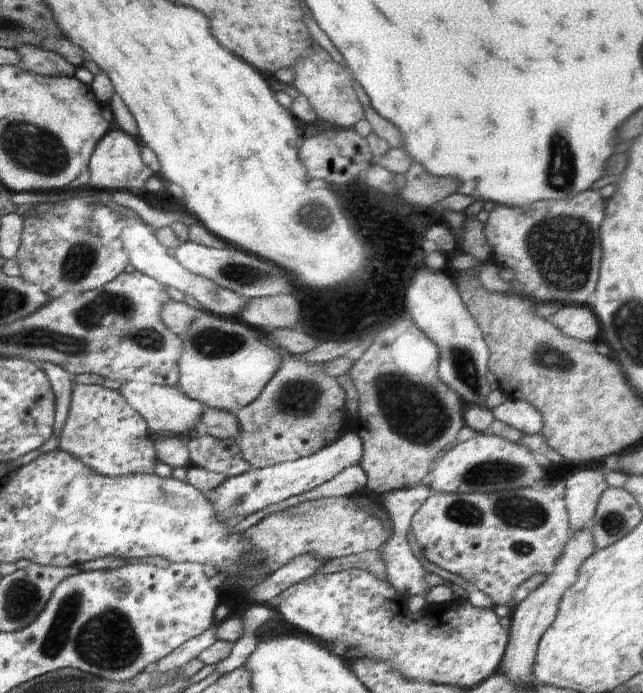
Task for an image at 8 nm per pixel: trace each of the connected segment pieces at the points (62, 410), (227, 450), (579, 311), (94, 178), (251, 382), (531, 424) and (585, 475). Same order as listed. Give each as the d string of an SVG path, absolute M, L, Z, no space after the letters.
M44 361L42 363L45 375L49 377L52 392L56 396L56 422L54 422L55 434L60 434L66 420L71 401L71 388L75 375L64 370L57 364Z
M204 435L192 437L186 443L192 465L223 474L225 478L235 477L252 469L234 439L219 439L212 435Z
M564 305L550 320L568 336L581 341L593 341L600 332L599 320L589 305Z
M122 129L110 130L106 140L98 145L98 152L94 152L94 160L90 160L90 183L88 188L97 191L128 191L143 190L144 185L153 172L144 164L141 148L128 133Z
M202 310L201 317L193 321L181 338L183 340L183 351L178 361L178 387L186 396L204 403L210 408L230 412L234 408L248 406L260 396L266 383L274 376L281 365L281 353L256 338L256 333L251 327L236 318L222 318Z
M506 398L491 411L496 420L502 420L526 435L540 434L542 430L543 418L540 411L526 401Z
M600 468L580 470L565 480L565 503L570 532L584 529L594 516L601 494L608 488L606 471Z

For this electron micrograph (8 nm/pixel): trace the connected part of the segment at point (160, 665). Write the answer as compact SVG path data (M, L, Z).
M213 624L210 628L207 628L202 632L202 634L187 640L176 650L167 654L164 658L161 658L156 664L154 664L154 668L159 673L165 673L166 671L180 668L183 664L198 657L206 647L212 646L216 641L217 626Z

